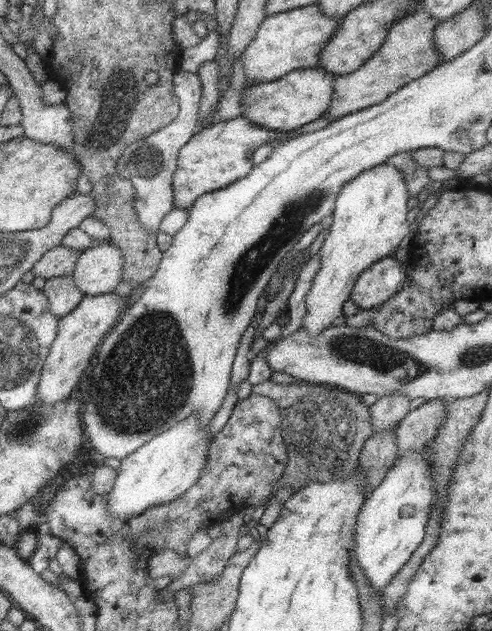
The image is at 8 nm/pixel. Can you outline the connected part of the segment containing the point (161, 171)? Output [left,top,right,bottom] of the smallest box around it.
[116,71,202,233]

